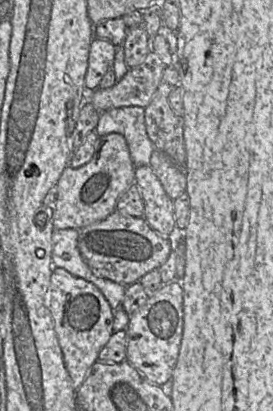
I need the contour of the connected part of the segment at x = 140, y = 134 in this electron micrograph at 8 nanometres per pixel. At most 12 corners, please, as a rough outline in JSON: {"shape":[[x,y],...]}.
{"shape":[[144,108],[100,112],[95,132],[121,134],[135,168],[149,166],[155,149]]}

